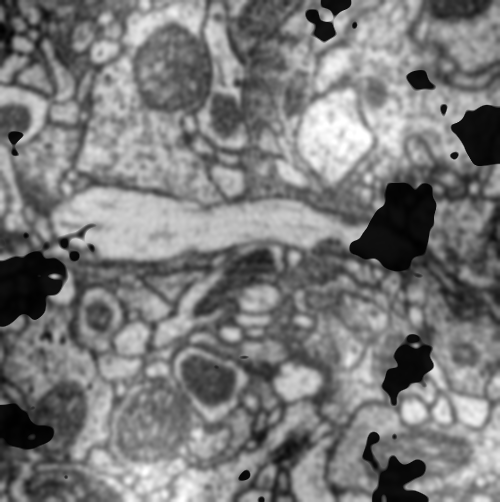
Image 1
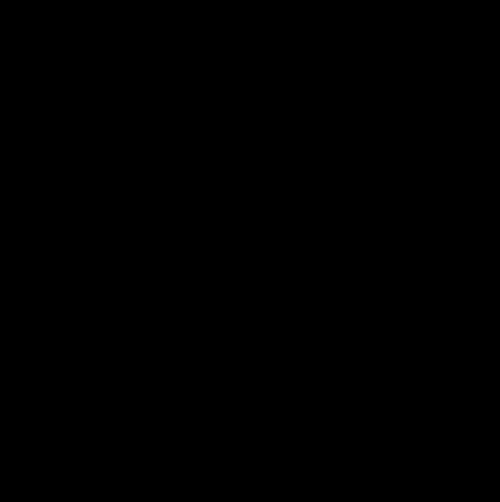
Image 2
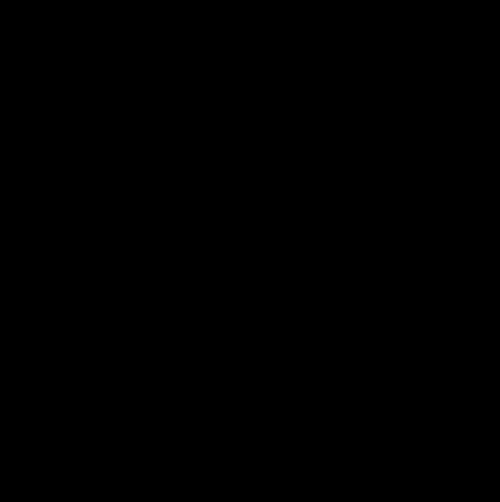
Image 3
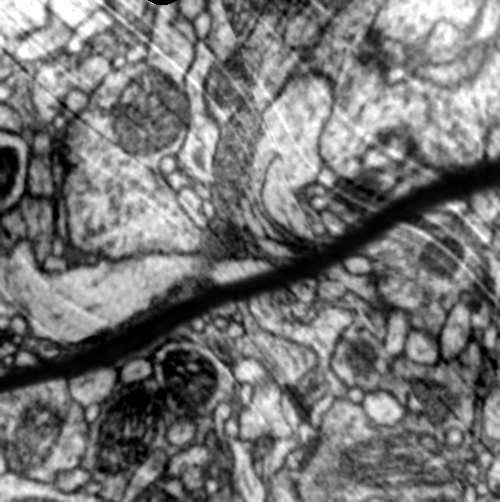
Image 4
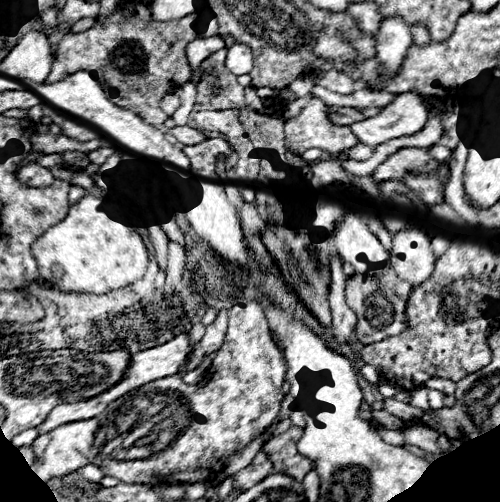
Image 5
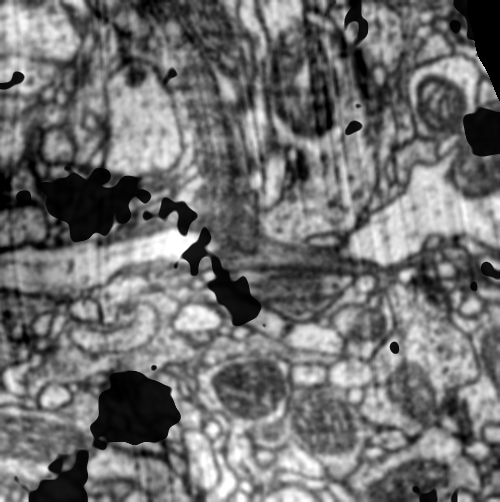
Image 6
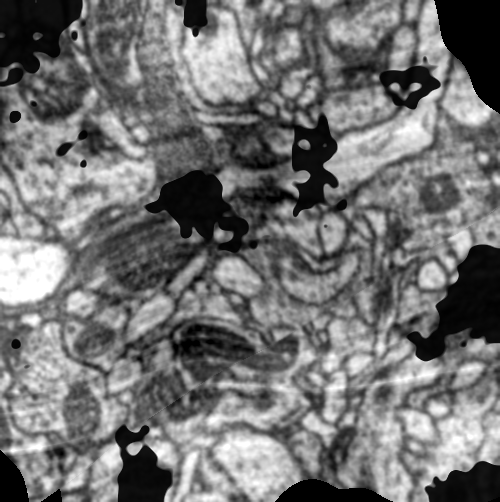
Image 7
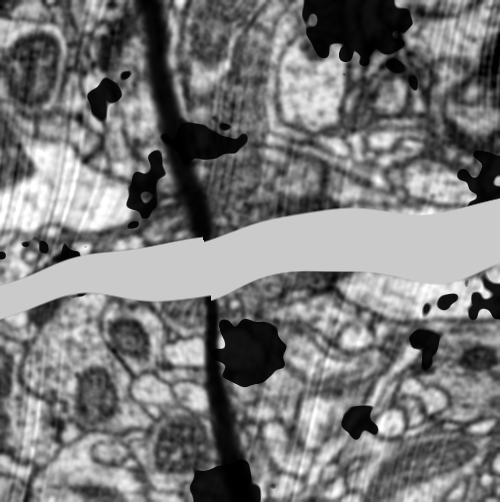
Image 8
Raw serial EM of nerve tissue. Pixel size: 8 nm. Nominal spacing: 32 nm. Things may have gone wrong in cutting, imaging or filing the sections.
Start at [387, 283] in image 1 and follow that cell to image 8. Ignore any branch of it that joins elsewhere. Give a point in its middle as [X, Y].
[357, 337]

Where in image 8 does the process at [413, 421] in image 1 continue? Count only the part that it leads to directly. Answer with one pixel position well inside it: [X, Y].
[390, 422]

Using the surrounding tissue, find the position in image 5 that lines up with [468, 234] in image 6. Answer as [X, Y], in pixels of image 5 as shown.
[386, 442]

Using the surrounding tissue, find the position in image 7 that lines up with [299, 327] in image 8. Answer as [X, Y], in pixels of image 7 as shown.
[285, 250]

